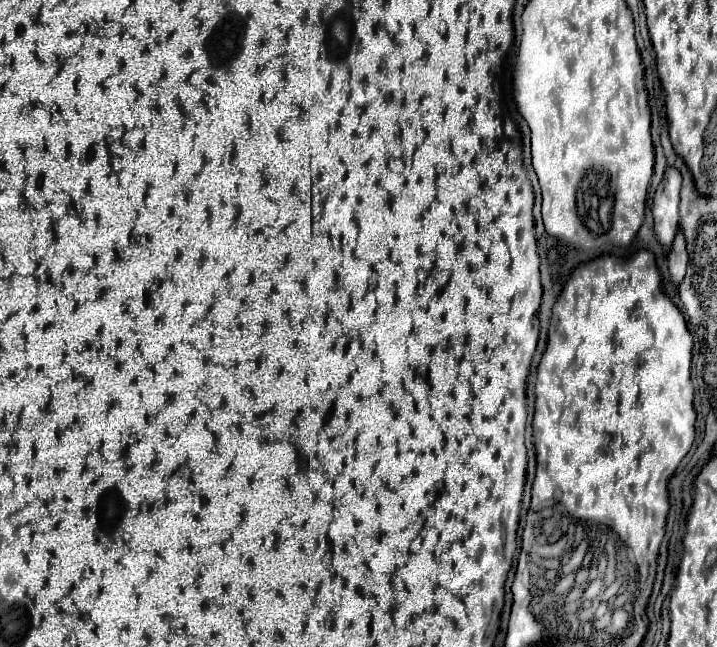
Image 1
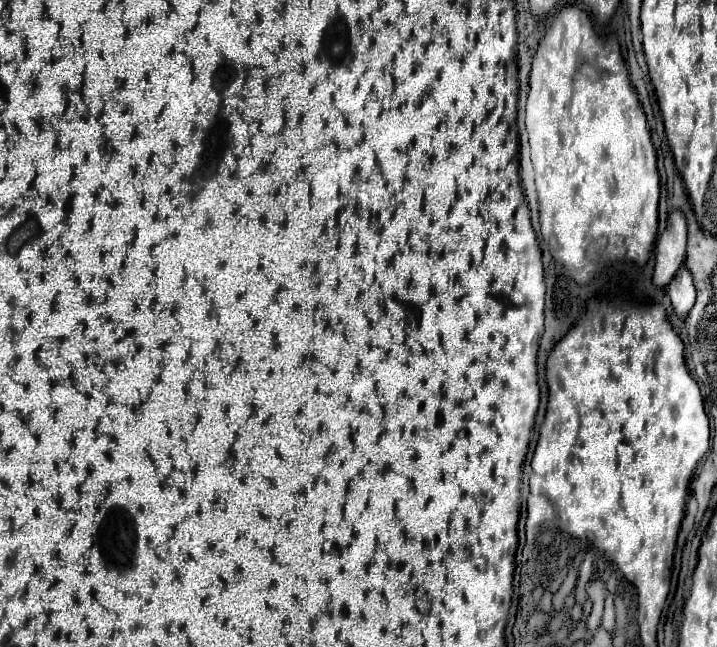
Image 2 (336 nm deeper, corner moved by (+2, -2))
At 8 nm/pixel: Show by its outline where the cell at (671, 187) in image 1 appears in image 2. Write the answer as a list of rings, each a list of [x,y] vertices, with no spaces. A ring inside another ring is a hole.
[[[679,211],[669,215],[669,229],[657,241],[655,247],[655,269],[653,269],[653,285],[667,287],[677,273],[677,269],[685,261],[685,241],[687,241],[687,223]]]

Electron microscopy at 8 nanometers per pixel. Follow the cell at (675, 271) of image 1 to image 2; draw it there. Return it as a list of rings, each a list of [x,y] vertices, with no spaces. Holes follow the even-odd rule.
[[[685,265],[677,271],[673,281],[669,283],[667,293],[671,297],[673,311],[675,311],[677,317],[685,317],[693,309],[693,303],[695,303],[695,285],[693,285],[693,277],[685,269]]]

